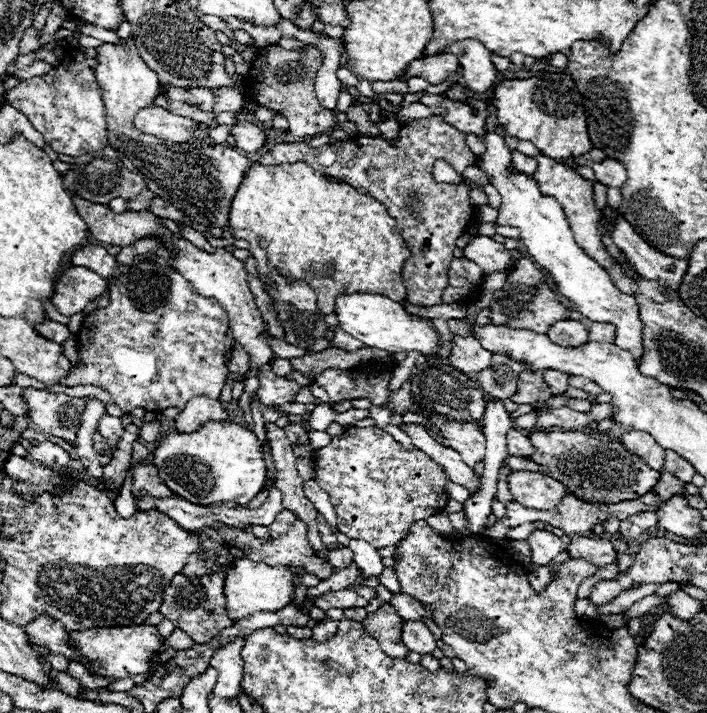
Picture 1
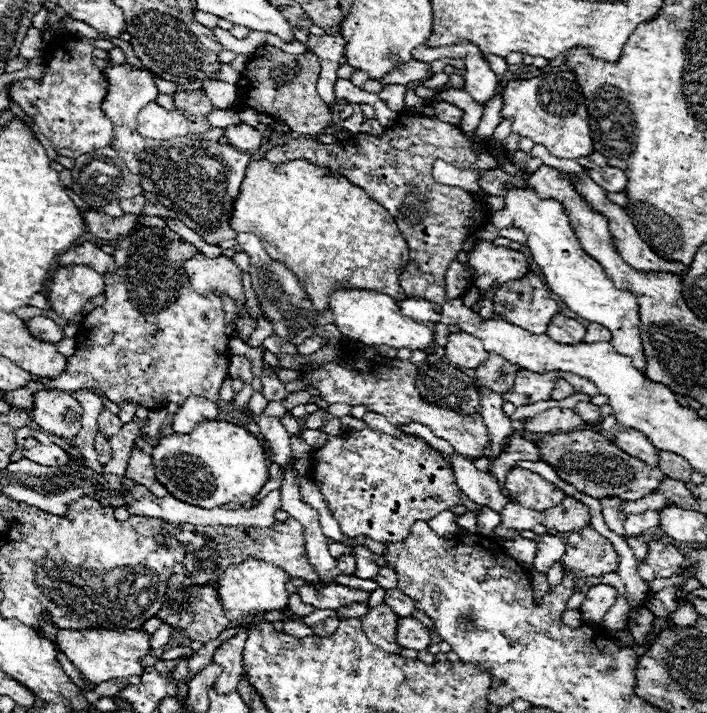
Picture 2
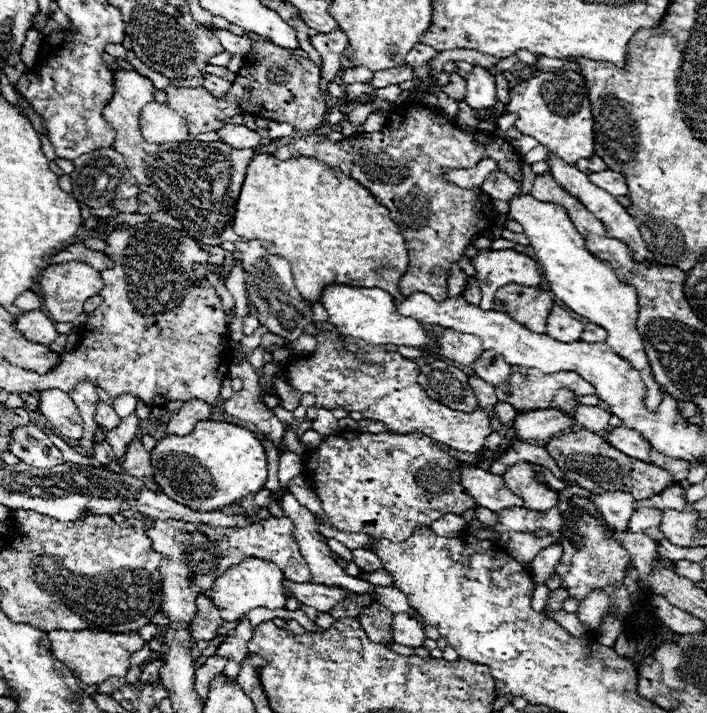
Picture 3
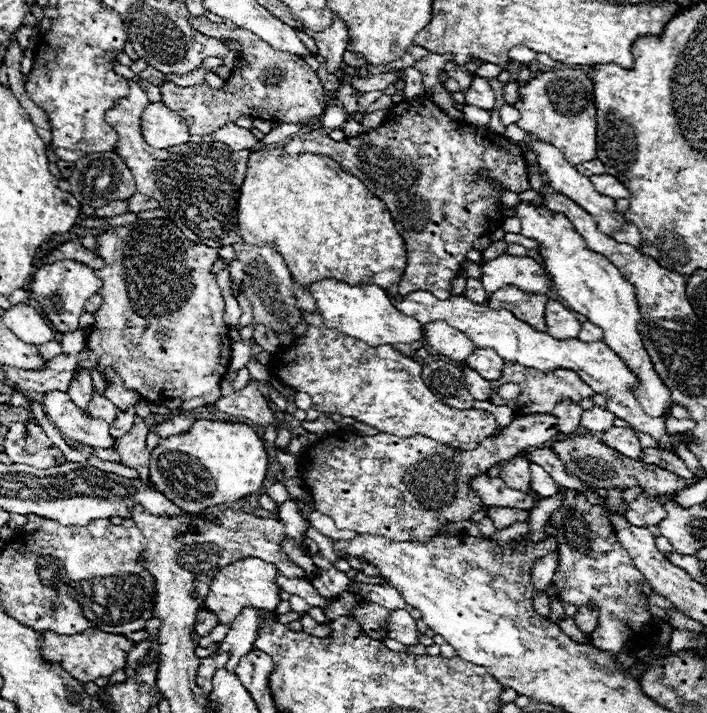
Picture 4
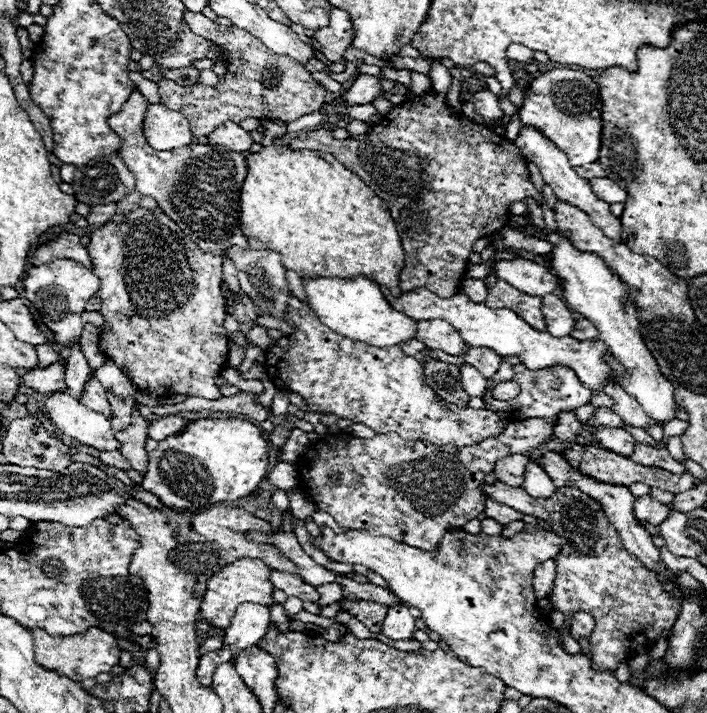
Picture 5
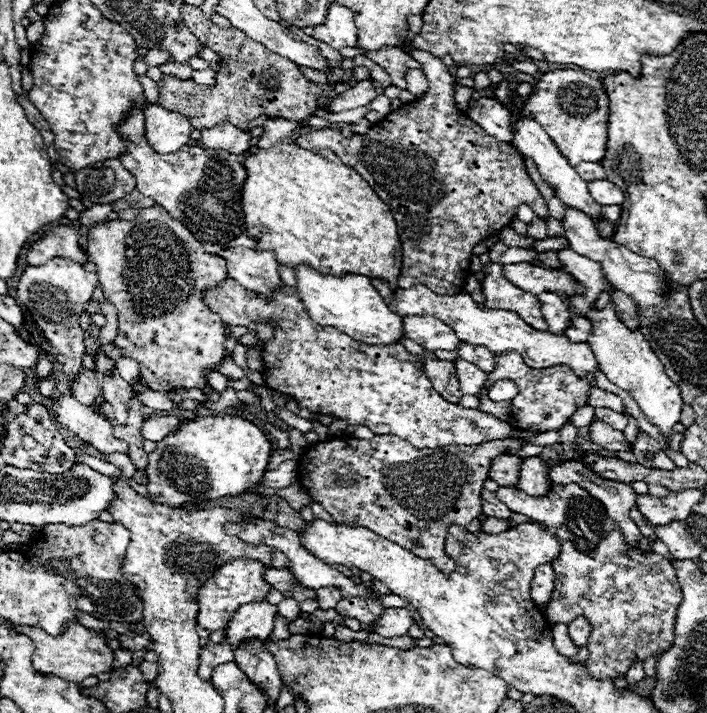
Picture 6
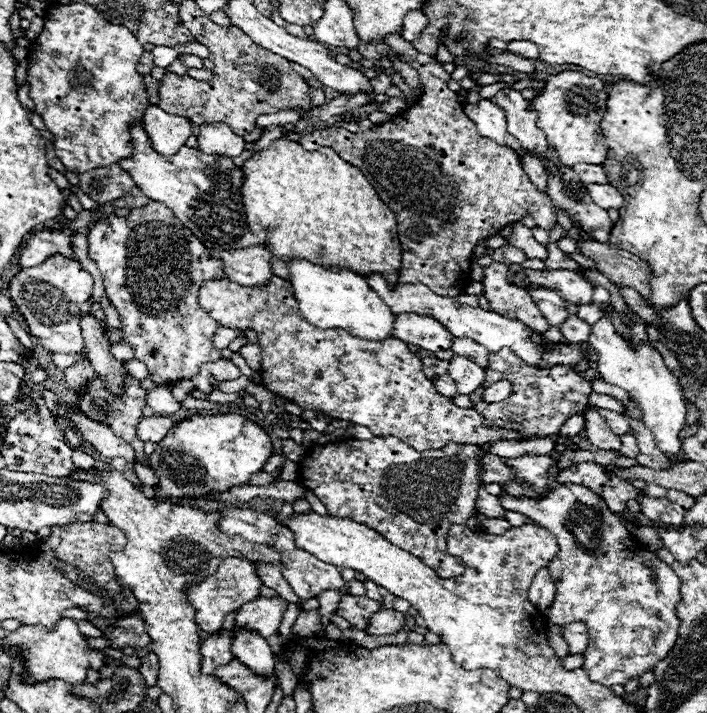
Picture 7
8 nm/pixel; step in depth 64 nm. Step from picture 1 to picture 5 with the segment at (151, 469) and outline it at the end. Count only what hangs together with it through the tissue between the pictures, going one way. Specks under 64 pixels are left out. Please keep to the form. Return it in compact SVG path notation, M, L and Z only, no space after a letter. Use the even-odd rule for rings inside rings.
M134 404L132 410L132 422L126 430L116 432L116 440L120 440L122 448L122 456L128 458L132 470L138 470L142 476L146 474L146 466L148 466L148 452L144 450L146 444L146 420L140 416L138 412L138 404Z

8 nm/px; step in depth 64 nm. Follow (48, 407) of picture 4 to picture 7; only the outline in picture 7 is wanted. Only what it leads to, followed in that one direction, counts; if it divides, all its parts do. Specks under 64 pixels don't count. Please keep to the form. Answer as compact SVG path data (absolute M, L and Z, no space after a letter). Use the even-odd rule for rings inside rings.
M74 412L70 414L70 420L74 424L74 430L80 434L80 438L84 442L90 442L104 458L124 458L126 462L136 462L136 454L132 450L132 446L114 436L112 430L104 424L96 424L94 420L88 420L82 416L82 412Z

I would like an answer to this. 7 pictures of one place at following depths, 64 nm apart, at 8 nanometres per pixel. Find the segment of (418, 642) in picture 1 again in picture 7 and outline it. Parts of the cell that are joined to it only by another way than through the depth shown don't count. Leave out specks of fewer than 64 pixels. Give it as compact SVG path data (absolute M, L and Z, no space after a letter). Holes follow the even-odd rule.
M380 610L376 612L376 616L370 618L368 626L366 626L366 634L376 634L376 636L384 636L384 634L394 634L404 626L404 616L402 612L394 612L394 610Z

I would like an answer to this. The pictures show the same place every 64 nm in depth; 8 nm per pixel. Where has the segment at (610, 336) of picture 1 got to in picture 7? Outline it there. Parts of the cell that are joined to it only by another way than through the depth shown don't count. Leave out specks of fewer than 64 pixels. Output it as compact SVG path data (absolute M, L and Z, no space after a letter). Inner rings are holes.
M568 316L568 320L564 320L564 324L560 324L560 332L570 342L588 342L590 326L586 322L582 322L578 316Z

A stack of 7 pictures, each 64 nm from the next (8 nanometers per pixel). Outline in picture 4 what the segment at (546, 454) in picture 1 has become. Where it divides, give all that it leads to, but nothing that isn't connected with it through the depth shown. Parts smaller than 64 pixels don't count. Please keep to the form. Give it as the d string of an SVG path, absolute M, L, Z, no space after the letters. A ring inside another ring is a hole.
M574 434L570 438L554 442L552 450L556 452L556 456L560 456L560 460L564 462L568 472L572 472L580 480L592 484L594 488L624 490L624 488L642 486L644 496L656 496L656 494L676 494L688 486L686 478L680 478L668 470L654 466L654 464L644 464L640 460L628 460L626 456L620 456L620 452L612 452L612 448L606 448L606 444L602 444L600 440L596 440L590 434L582 434L582 436Z

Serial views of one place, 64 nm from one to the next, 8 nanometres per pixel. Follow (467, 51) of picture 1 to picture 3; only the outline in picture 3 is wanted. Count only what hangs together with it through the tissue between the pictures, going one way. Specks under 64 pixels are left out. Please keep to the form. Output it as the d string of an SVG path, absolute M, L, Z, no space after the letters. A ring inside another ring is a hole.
M416 44L416 46L408 52L404 64L406 64L406 66L422 66L422 64L426 64L430 58L434 58L436 54L438 54L438 52L436 52L434 48L428 48L428 46L424 46L424 44ZM474 66L472 72L466 74L466 104L472 108L492 108L496 104L496 84L494 76L490 76L484 68Z

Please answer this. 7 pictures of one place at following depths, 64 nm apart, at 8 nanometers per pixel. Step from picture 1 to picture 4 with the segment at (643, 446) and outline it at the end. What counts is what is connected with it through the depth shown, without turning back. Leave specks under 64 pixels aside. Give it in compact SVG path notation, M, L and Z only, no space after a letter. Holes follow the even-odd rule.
M608 428L608 430L602 432L600 438L608 448L620 452L622 456L628 456L628 458L634 458L634 460L642 456L640 440L628 428Z

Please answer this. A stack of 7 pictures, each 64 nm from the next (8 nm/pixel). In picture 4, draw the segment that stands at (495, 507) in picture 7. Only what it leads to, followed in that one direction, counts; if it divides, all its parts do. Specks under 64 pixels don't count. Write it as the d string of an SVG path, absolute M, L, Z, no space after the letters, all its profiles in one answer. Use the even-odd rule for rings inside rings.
M488 508L486 514L498 530L510 526L512 522L528 522L528 516L530 516L530 512L520 512L514 508Z

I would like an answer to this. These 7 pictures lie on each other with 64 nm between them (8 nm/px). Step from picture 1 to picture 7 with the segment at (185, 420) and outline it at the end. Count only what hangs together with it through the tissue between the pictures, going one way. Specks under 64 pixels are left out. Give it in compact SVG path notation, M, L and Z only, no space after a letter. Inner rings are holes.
M142 416L140 424L136 426L136 436L142 442L160 442L174 424L176 422L168 416L152 416L152 418Z

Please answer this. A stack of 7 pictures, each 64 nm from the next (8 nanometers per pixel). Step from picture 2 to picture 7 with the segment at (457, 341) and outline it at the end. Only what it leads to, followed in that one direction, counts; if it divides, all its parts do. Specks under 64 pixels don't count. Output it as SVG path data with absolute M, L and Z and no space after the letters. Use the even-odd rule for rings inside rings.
M396 314L392 336L430 352L448 350L452 344L452 334L448 334L446 328L442 328L434 318L418 314Z

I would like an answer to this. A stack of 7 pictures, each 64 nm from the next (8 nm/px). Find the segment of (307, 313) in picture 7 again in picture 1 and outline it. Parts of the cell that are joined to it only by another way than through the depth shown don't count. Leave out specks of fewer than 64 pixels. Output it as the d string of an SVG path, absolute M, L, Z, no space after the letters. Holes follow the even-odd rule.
M354 292L354 294L340 294L336 298L336 318L340 322L340 328L360 340L364 346L382 348L388 352L420 352L424 356L434 356L438 344L438 332L426 322L416 316L408 316L404 312L404 306L400 302L390 300L388 296L380 294L366 294L366 292Z

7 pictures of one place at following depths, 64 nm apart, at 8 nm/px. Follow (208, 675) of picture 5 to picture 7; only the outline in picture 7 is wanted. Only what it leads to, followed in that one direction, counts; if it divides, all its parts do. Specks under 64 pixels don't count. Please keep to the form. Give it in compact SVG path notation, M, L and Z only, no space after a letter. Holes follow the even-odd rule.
M224 628L218 630L216 634L210 634L202 642L202 656L204 656L202 672L204 674L212 674L218 666L234 660L230 644L232 644L232 634L230 634L230 630L224 630Z

